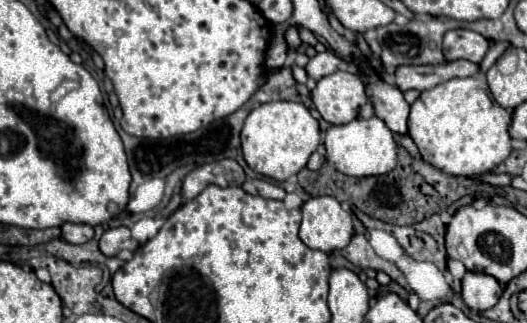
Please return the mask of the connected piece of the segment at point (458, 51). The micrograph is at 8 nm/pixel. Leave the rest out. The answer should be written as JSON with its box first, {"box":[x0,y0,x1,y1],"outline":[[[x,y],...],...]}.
{"box":[443,30,489,64],"outline":[[[449,30],[443,38],[445,60],[469,60],[479,64],[489,50],[489,40],[473,30]]]}

